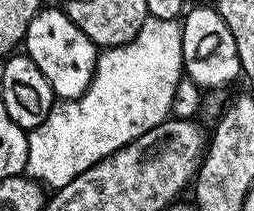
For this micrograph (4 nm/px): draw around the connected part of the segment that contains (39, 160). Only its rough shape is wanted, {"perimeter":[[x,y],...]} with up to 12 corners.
{"perimeter":[[147,16],[80,97],[27,133],[26,176],[59,189],[139,138],[119,131],[137,55],[183,41]]}

